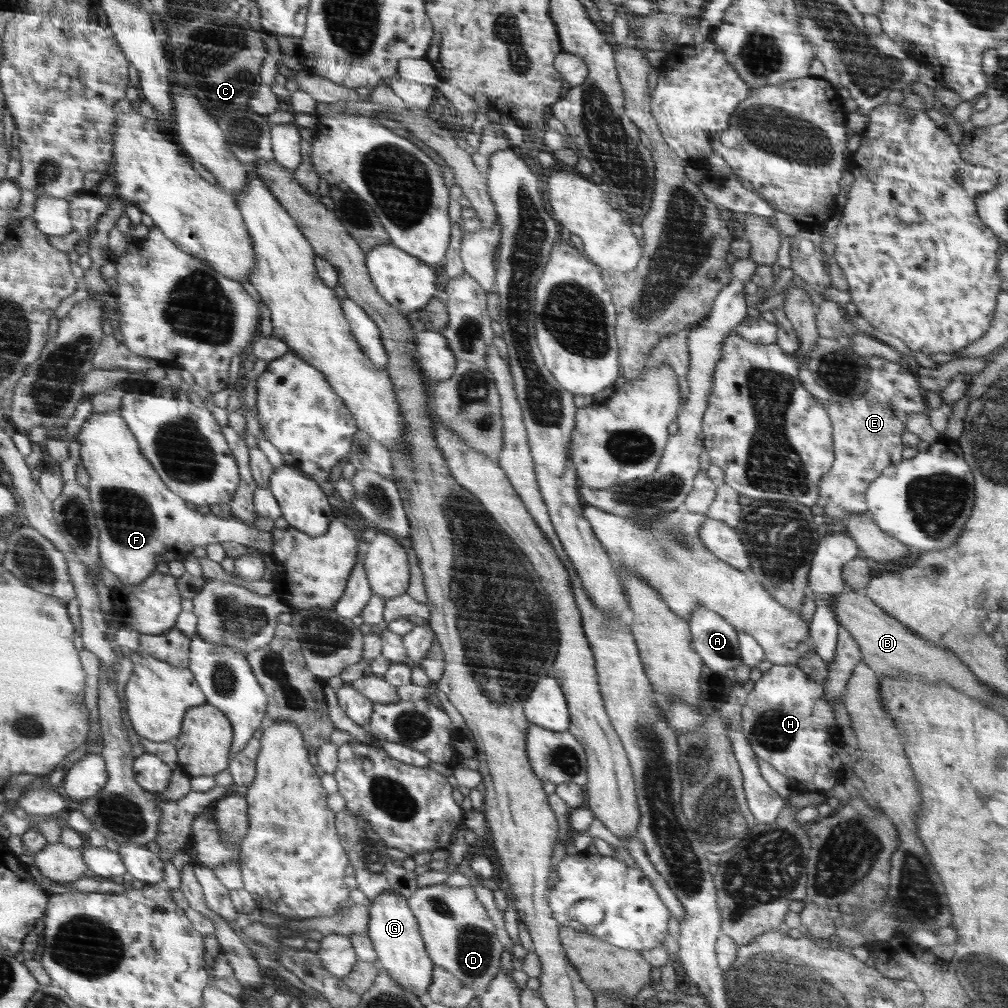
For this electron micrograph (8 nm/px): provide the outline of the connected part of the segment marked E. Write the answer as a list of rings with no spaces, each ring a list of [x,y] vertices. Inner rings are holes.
[[[864,356],[869,364],[867,374],[867,391],[860,398],[852,402],[831,401],[828,412],[832,418],[832,445],[835,463],[831,470],[823,477],[820,484],[820,504],[818,506],[838,504],[840,508],[846,510],[848,514],[867,513],[867,490],[871,484],[878,479],[882,472],[892,465],[899,464],[904,460],[904,448],[908,445],[902,441],[905,430],[905,422],[912,413],[928,413],[928,392],[920,386],[916,371],[908,370],[897,362],[890,362],[881,356]]]

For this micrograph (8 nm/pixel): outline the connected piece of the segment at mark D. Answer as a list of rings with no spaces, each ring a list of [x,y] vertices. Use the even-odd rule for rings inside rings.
[[[444,882],[417,887],[407,903],[423,931],[423,942],[434,966],[446,969],[476,994],[488,991],[498,975],[502,944],[484,906],[476,900],[472,886],[454,887]]]

